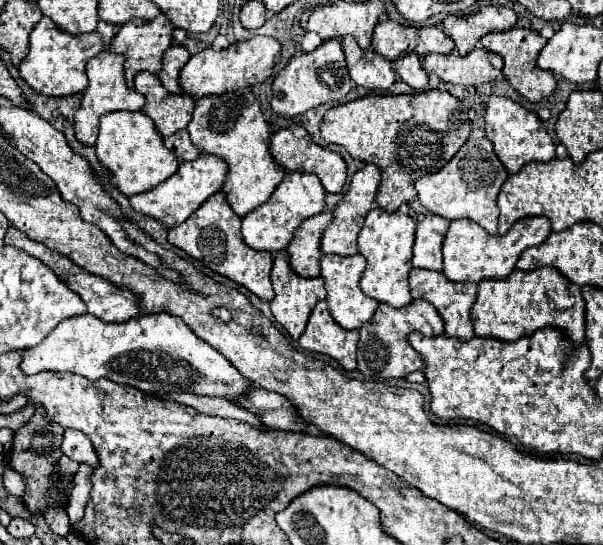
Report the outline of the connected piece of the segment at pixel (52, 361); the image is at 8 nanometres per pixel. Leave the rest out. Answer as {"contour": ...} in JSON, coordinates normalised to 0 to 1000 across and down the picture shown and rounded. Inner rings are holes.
{"contour":[[[153,576],[103,587],[63,635],[40,642],[33,679],[46,690],[76,679],[119,683],[146,697],[179,694],[235,719],[318,716],[322,723],[365,727],[378,734],[418,712],[418,701],[408,701],[408,694],[401,694],[401,686],[395,686],[368,650],[325,620],[299,583],[279,576],[245,576],[199,594],[169,591]]]}

